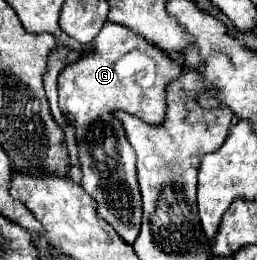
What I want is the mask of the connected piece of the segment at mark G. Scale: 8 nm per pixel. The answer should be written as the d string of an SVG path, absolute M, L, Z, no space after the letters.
M106 21L102 31L94 37L92 47L86 55L82 55L78 61L66 65L62 73L58 75L58 95L60 95L60 107L66 117L70 117L70 123L76 127L78 135L78 151L80 151L80 173L82 181L80 185L92 195L92 199L98 205L98 215L108 221L116 233L126 241L134 243L142 219L142 195L138 191L136 181L136 155L130 143L126 143L126 135L122 131L122 125L118 119L114 119L112 111L122 109L130 115L136 115L138 119L146 123L162 123L164 119L164 105L166 105L166 85L180 77L182 67L174 57L170 57L160 47L148 43L144 37L136 35L132 29Z

